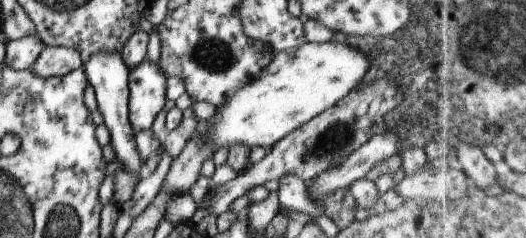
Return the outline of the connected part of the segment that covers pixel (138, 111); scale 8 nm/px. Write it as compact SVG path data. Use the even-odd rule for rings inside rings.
M147 57L128 71L128 119L133 131L150 130L157 114L164 109L166 74Z

